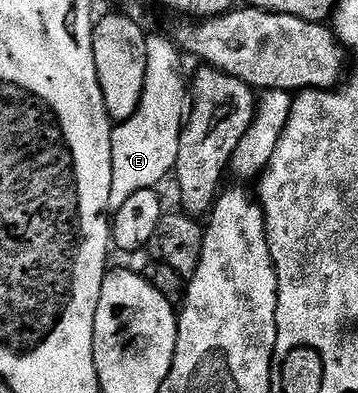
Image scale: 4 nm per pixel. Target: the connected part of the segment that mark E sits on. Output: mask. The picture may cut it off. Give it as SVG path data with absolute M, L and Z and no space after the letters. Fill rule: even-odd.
M148 37L146 43L146 83L142 91L142 99L138 103L138 111L130 119L119 122L112 130L112 182L110 183L110 210L115 211L135 195L137 191L156 189L159 181L169 180L175 170L178 159L178 139L184 129L186 120L186 102L190 93L186 88L186 73L180 66L182 53L171 40L164 37Z

